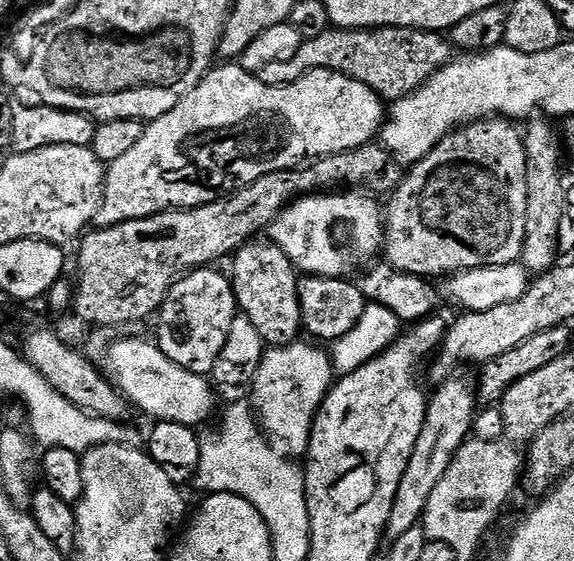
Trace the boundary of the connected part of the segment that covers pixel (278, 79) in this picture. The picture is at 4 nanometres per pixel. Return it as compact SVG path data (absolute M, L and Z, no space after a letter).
M330 26L318 38L304 40L298 46L298 54L293 54L287 62L270 62L270 66L262 66L258 73L266 86L285 88L298 78L310 74L314 70L330 70L342 74L346 78L354 78L354 82L362 82L362 86L370 86L370 90L380 92L380 50L388 50L392 46L392 36L396 36L396 100L401 100L416 92L429 80L435 72L442 70L454 58L454 48L447 39L443 40L440 32L430 32L422 28L337 28Z

